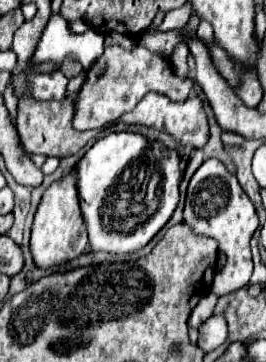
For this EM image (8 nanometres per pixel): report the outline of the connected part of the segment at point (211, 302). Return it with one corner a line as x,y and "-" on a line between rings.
216,294
204,296
204,298
198,302
198,306
192,310
190,320
188,320
188,326
190,326
190,328
200,328
200,326
212,316
212,310
214,310
214,306
216,306
216,300
218,300

